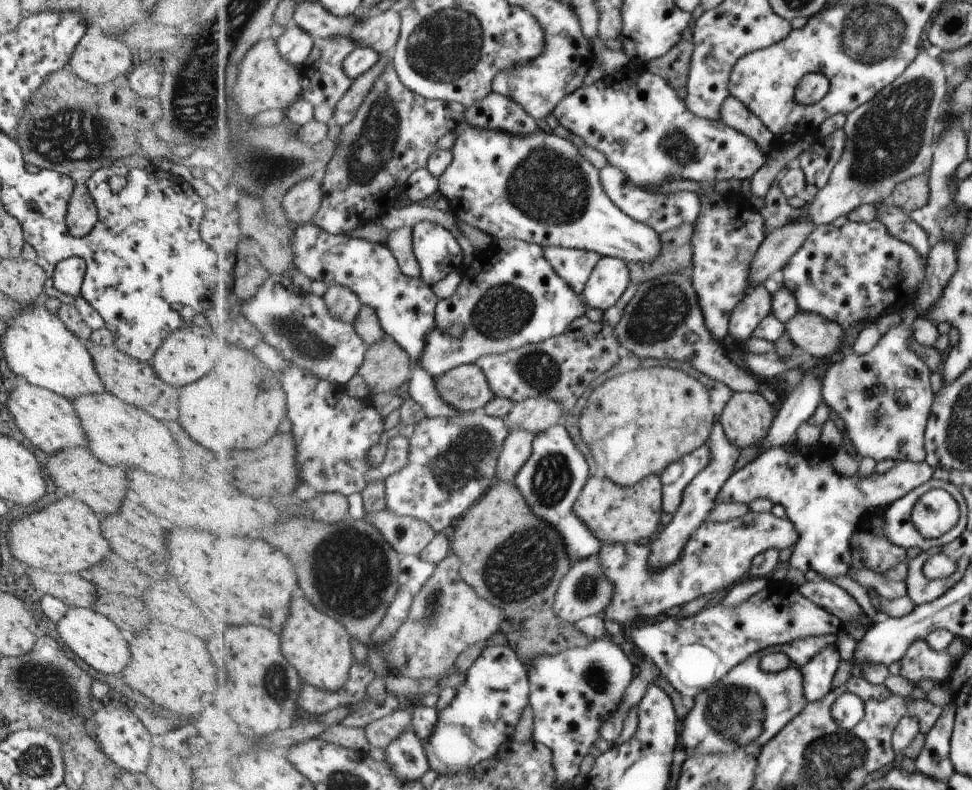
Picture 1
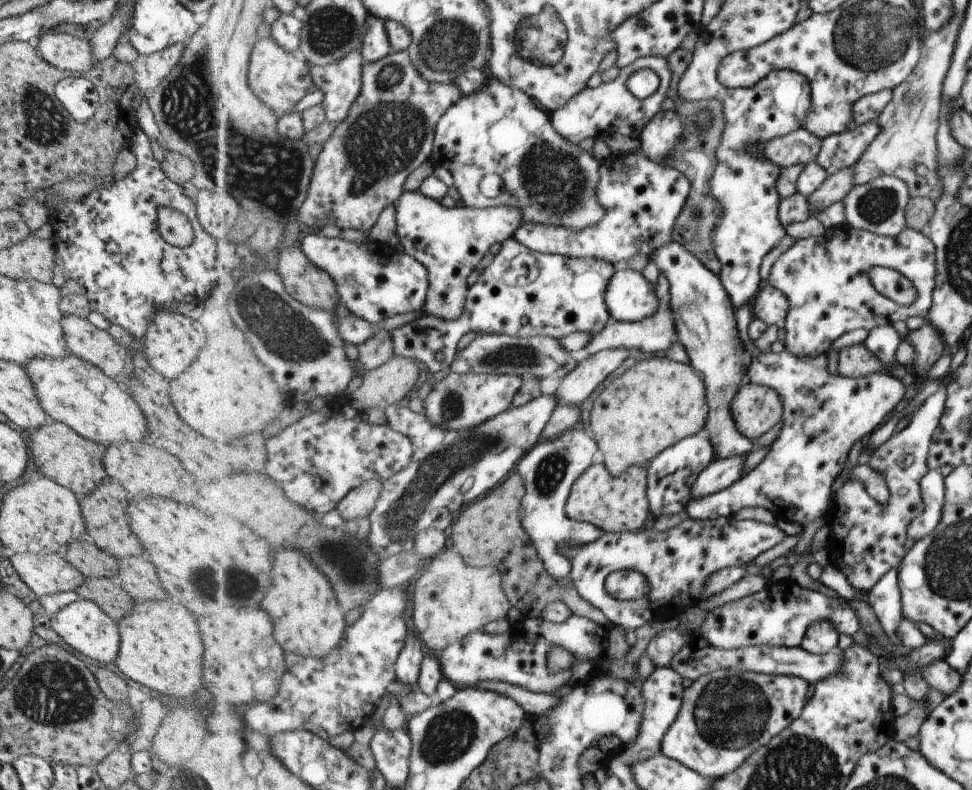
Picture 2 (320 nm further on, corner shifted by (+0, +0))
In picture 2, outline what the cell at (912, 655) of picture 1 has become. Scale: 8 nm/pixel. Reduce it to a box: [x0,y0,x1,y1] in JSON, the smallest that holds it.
[867,568,904,645]

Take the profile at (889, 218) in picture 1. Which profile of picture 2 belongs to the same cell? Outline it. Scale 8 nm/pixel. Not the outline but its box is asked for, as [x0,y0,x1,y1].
[842,175,909,236]

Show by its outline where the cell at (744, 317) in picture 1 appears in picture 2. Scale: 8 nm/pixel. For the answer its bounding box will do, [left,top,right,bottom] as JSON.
[752,283,790,326]

